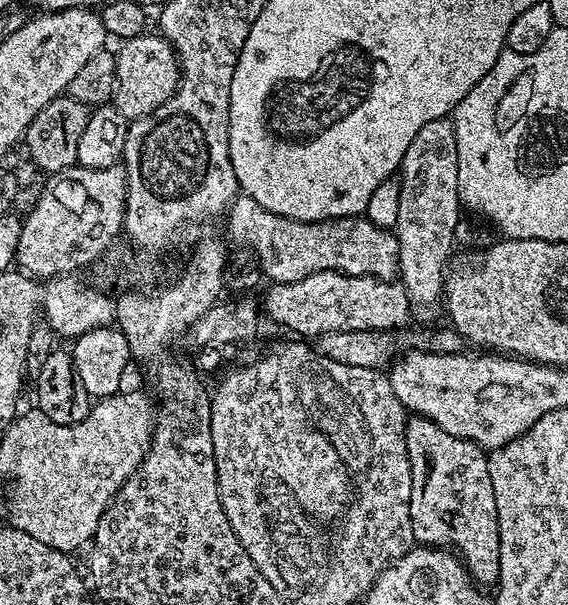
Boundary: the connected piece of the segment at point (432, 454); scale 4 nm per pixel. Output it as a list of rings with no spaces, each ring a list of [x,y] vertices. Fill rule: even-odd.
[[[420,415],[406,420],[405,442],[411,463],[414,542],[421,547],[456,551],[478,586],[496,586],[499,575],[499,519],[495,511],[495,487],[491,487],[489,453],[474,441],[451,435],[431,419]]]

